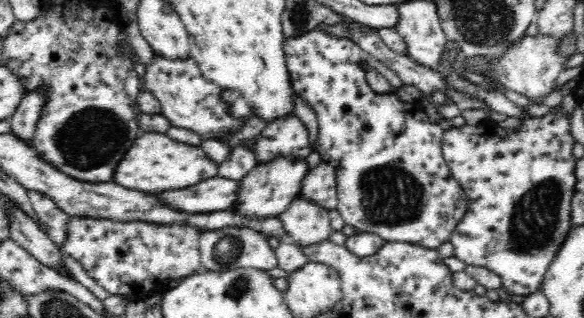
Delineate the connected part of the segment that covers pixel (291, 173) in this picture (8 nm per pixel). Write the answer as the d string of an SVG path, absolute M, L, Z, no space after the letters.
M279 156L275 160L259 163L247 176L240 180L238 197L231 211L244 214L249 218L278 217L297 198L303 179L309 170L305 158L301 160L300 158L283 158Z

